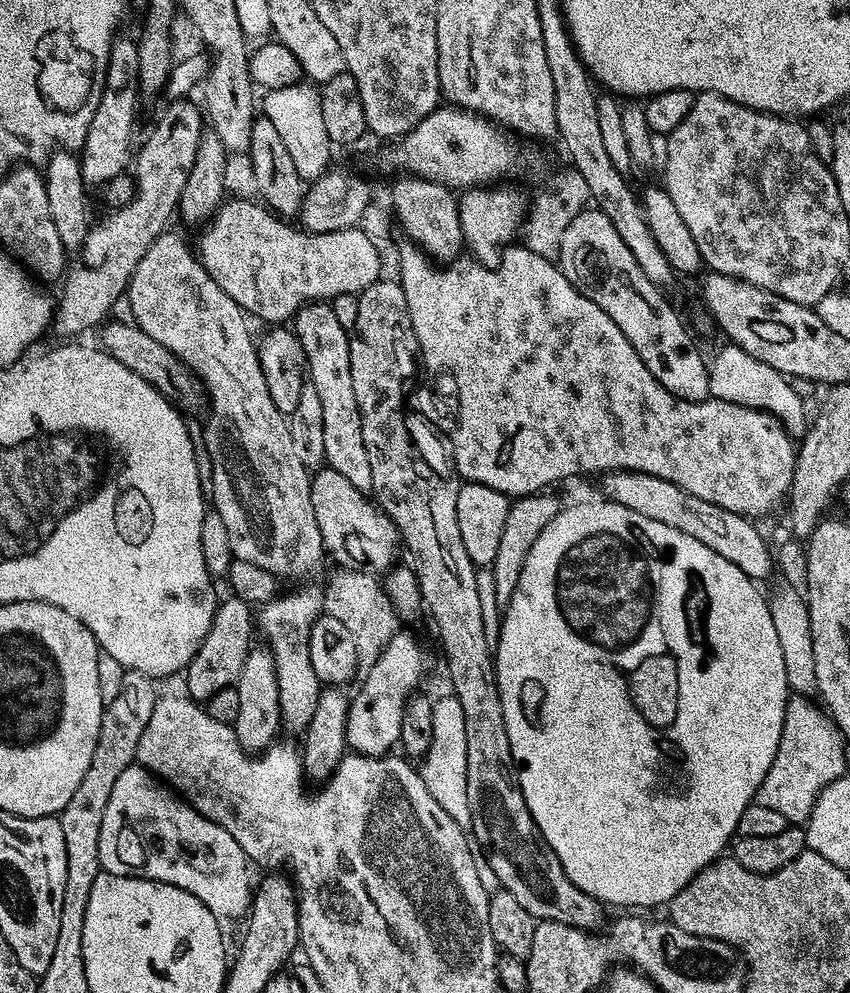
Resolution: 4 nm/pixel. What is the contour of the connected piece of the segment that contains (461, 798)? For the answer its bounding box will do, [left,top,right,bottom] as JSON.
[418,694,471,829]

